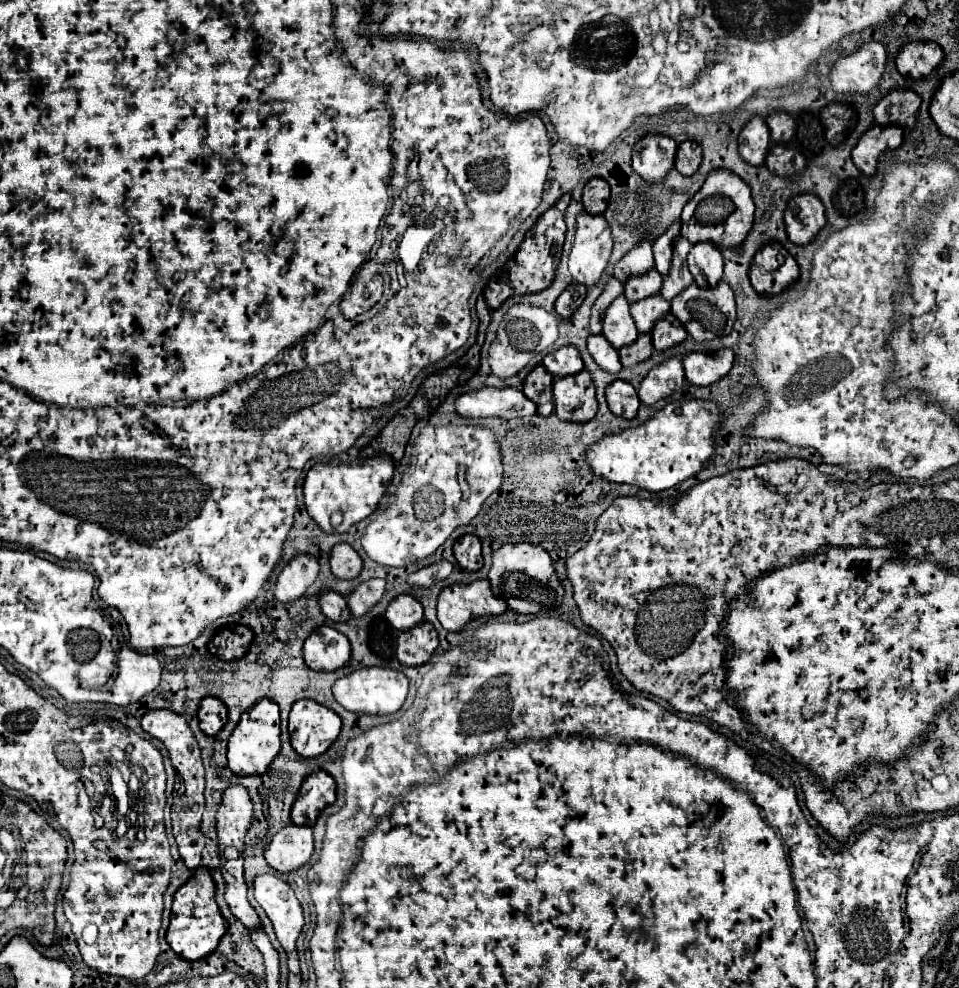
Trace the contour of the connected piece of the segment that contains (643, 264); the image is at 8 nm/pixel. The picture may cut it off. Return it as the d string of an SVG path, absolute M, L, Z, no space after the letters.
M644 241L642 245L634 247L630 253L626 253L620 263L614 267L614 277L618 281L628 281L628 277L638 277L648 273L648 269L654 267L654 255L652 255L652 245Z

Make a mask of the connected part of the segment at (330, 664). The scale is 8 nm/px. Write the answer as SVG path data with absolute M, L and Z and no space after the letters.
M320 627L304 641L304 661L314 671L342 669L350 655L350 641L332 627Z

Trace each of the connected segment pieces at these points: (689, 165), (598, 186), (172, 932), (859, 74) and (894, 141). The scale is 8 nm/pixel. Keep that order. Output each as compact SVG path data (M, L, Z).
M686 141L686 143L682 143L678 147L674 167L682 175L694 175L696 169L700 167L700 161L702 161L702 149L700 149L700 145L694 143L694 141Z
M592 179L592 181L584 187L584 195L582 195L586 213L602 215L604 209L608 207L608 197L610 197L608 183L606 183L604 179Z
M198 867L194 871L194 875L174 893L174 903L172 903L172 915L170 915L170 927L166 933L166 939L170 943L170 947L188 961L196 961L206 957L208 953L212 953L222 935L228 929L228 921L222 917L216 899L214 899L214 891L216 891L216 883L210 875L208 867Z
M876 41L862 45L852 55L840 57L830 73L834 91L868 95L878 87L886 71L886 59L884 45Z
M876 125L870 131L866 131L860 137L860 143L854 147L854 151L852 151L854 165L860 169L860 173L864 173L864 177L874 177L878 159L884 153L898 149L900 145L902 145L900 127L894 129L894 127Z

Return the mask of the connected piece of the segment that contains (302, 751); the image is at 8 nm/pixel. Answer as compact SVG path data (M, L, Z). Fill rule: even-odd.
M300 699L290 711L290 743L300 757L318 757L338 739L340 717L310 699Z

